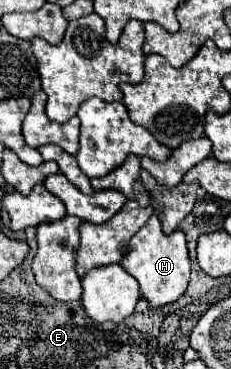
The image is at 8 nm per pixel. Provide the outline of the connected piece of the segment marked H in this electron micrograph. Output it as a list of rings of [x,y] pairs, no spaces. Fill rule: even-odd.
[[[155,210],[153,216],[147,220],[147,224],[131,238],[127,252],[119,264],[139,282],[141,294],[145,300],[149,300],[151,308],[159,308],[159,306],[175,302],[179,296],[185,294],[185,290],[189,286],[191,260],[189,260],[189,252],[187,252],[185,234],[181,230],[165,234],[161,230],[159,210]]]

